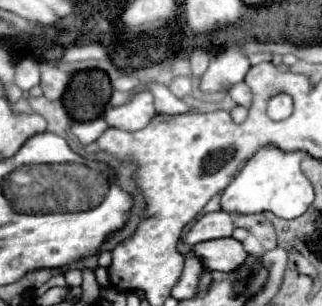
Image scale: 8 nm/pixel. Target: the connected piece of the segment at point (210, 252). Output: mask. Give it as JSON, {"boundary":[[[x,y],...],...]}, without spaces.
{"boundary":[[[232,237],[202,241],[194,245],[194,253],[208,271],[234,271],[248,257],[242,243]]]}

